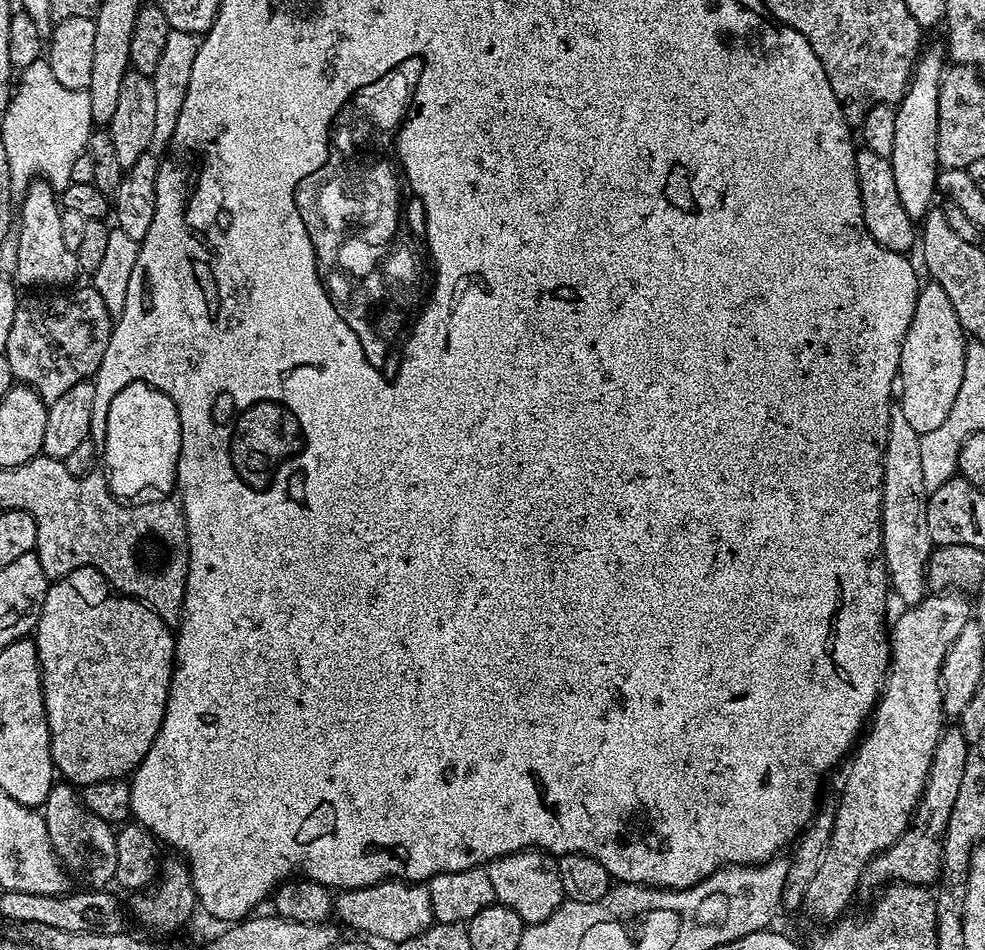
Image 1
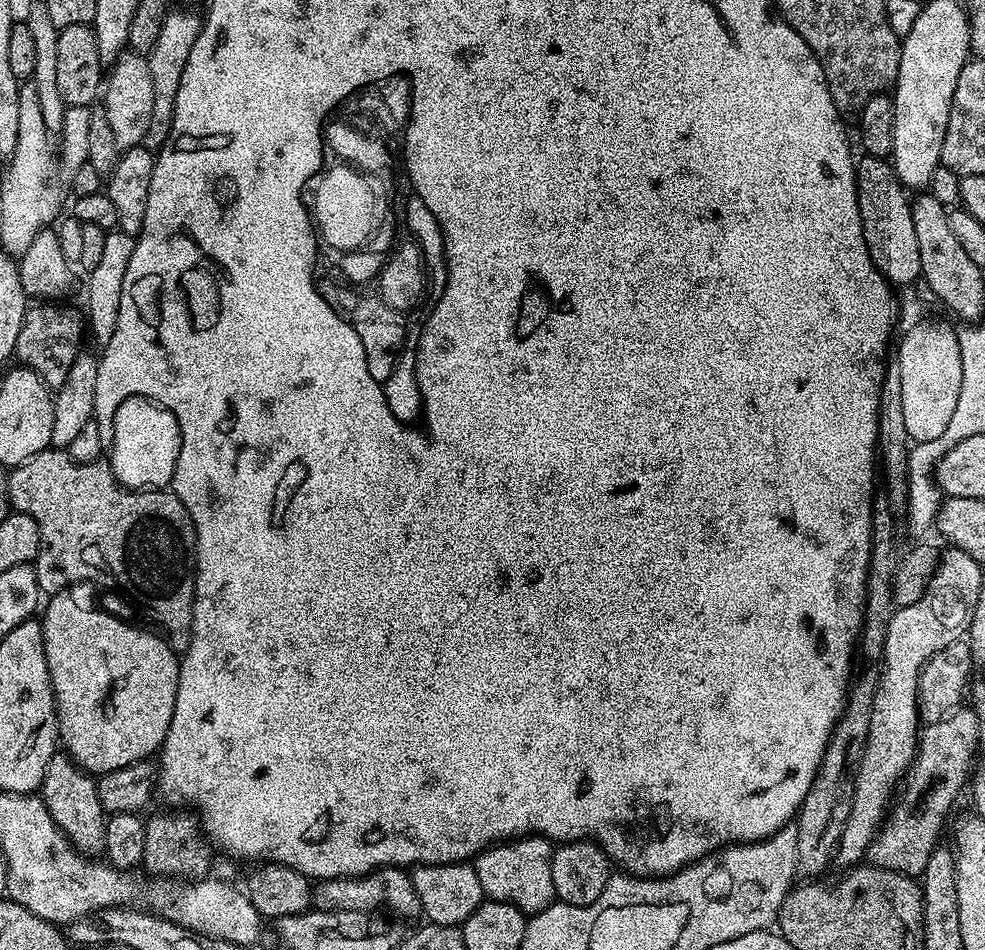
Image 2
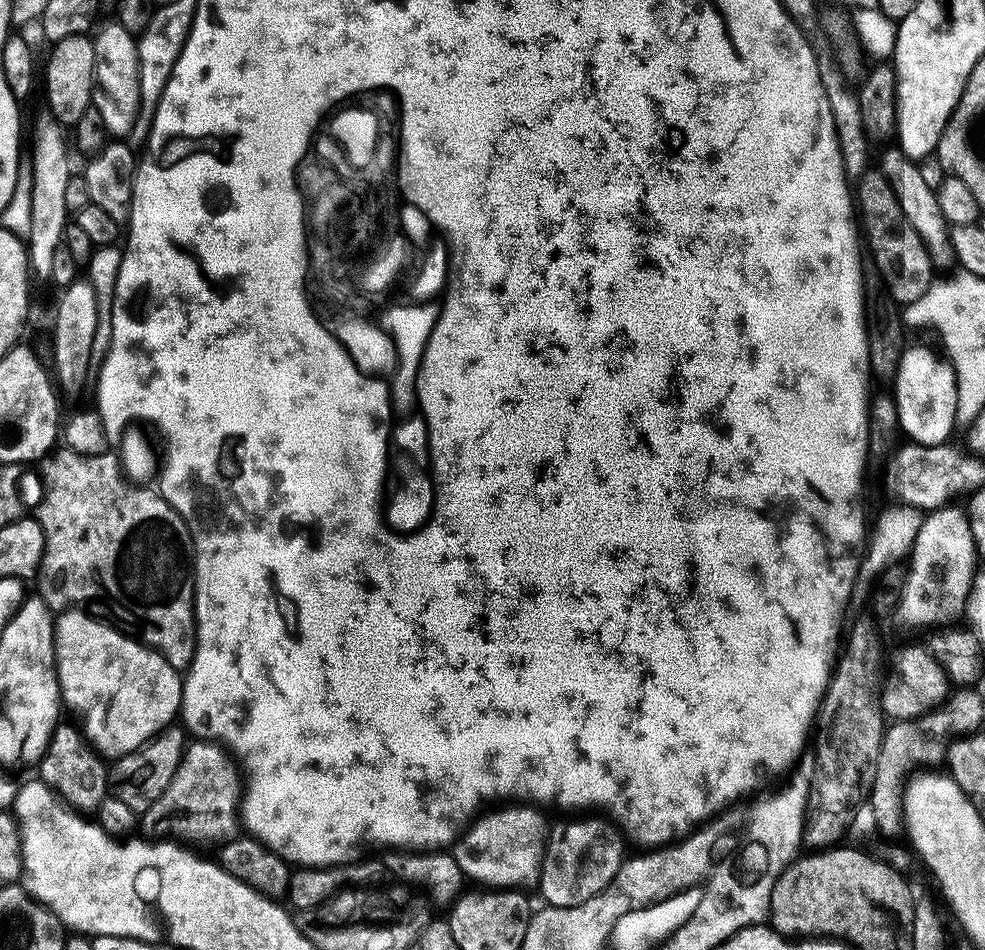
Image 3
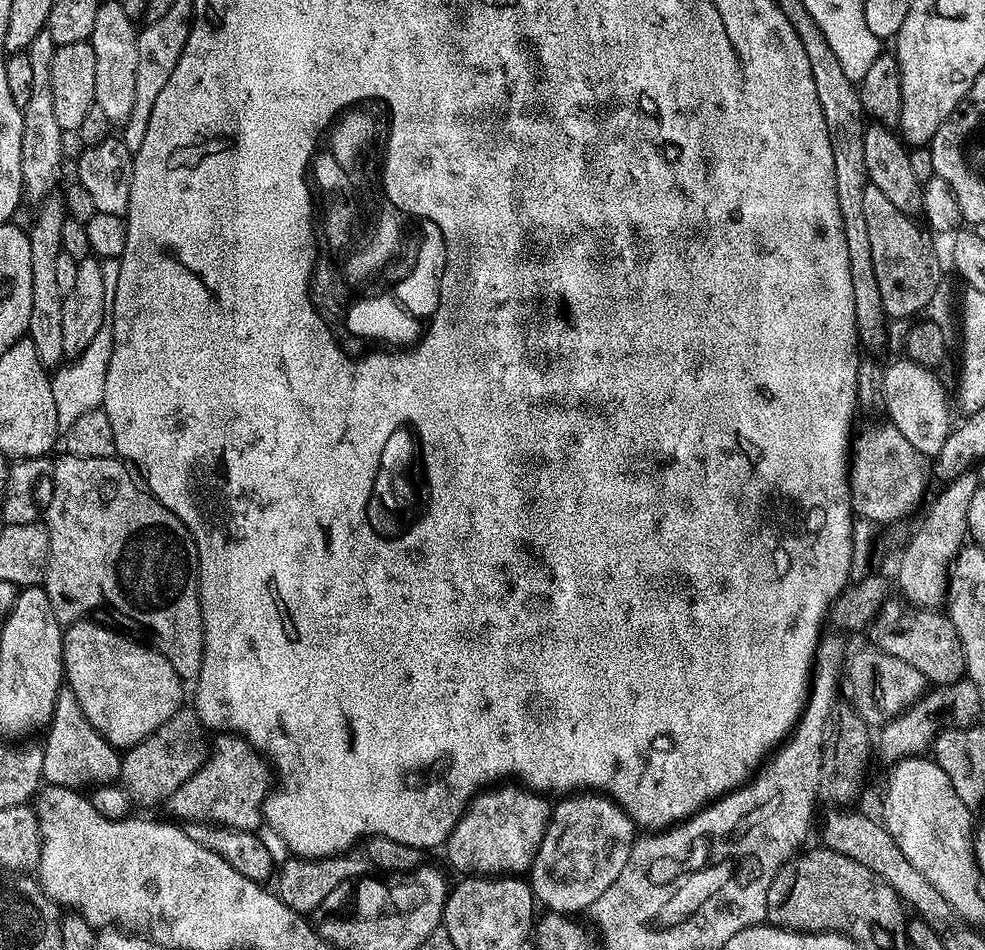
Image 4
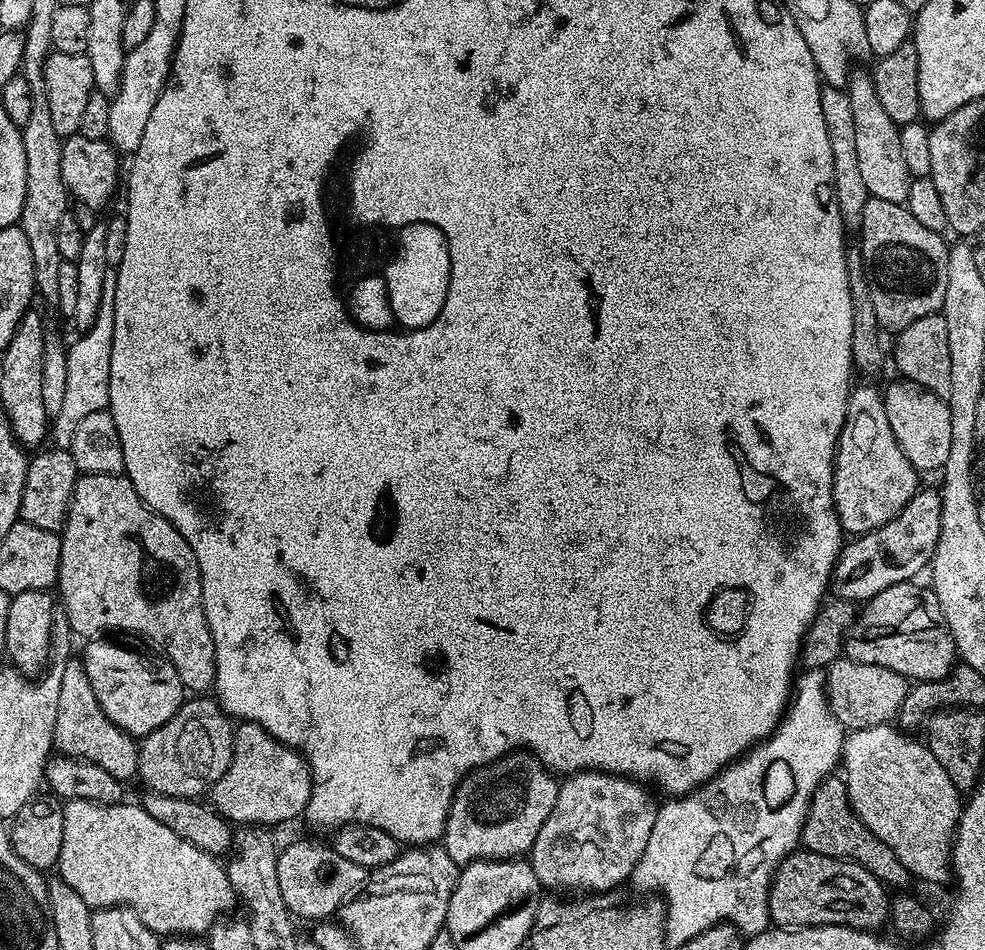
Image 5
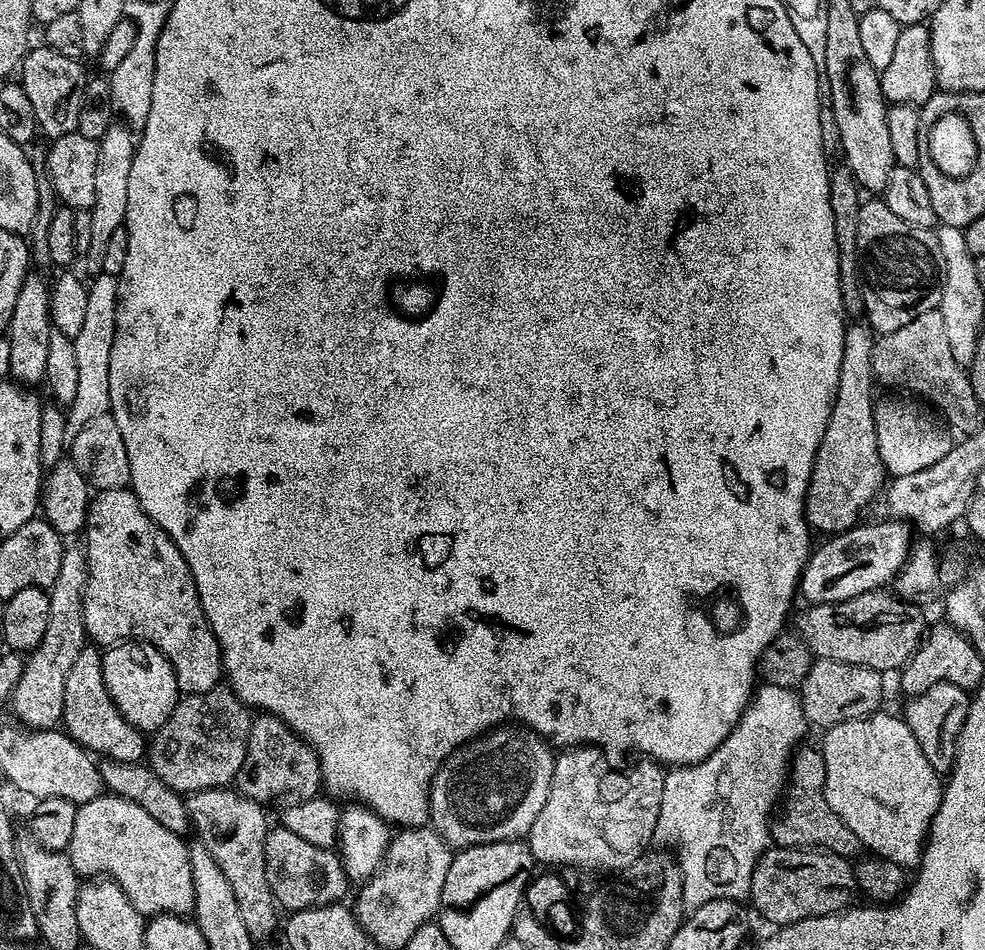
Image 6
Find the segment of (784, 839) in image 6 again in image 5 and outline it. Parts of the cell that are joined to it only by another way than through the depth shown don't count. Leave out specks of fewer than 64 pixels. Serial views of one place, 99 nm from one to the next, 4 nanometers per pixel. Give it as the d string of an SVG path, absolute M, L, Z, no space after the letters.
M839 775L826 776L814 790L808 815L800 827L800 844L814 854L822 854L835 860L849 860L851 864L870 870L870 874L874 874L874 878L878 878L889 889L904 890L909 887L910 877L906 866L898 862L890 846L870 834L865 824L852 813L852 807L848 804L848 788Z

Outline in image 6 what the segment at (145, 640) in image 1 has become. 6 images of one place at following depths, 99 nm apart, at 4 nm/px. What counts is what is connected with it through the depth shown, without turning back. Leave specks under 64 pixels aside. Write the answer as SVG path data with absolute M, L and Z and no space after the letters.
M125 640L105 647L102 674L106 678L106 690L122 718L145 734L155 734L164 725L182 696L168 659L154 646L139 640Z

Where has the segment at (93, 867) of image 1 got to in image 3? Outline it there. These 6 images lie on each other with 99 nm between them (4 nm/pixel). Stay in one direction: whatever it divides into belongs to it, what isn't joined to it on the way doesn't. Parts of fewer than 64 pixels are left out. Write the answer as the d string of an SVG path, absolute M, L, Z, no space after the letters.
M64 723L56 725L52 741L48 743L44 757L39 762L38 776L69 809L80 814L92 814L103 803L109 791L108 768L105 761L89 746L85 737L77 729L76 733L70 725Z

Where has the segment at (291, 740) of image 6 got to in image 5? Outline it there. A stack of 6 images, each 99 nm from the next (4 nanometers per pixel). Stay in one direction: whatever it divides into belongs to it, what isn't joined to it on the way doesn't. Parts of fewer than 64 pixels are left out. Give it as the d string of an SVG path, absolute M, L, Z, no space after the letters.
M247 722L241 723L235 729L232 737L232 761L226 770L226 774L222 774L222 778L218 778L210 788L210 802L236 802L236 810L246 810L246 818L252 818L252 826L273 826L272 824L284 824L287 820L292 820L303 817L306 806L310 802L310 794L312 793L312 771L309 770L307 762L300 753L292 748L287 748L282 740L276 740L271 734L262 726L257 724L250 724Z

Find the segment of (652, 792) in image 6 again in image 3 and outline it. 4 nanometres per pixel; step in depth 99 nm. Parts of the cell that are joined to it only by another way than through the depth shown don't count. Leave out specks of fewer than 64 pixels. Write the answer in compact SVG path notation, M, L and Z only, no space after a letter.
M576 820L573 824L551 829L548 843L544 846L538 885L538 891L548 899L545 901L551 907L578 906L597 896L616 877L616 871L622 863L621 837L614 831L613 825L608 824L600 820Z

